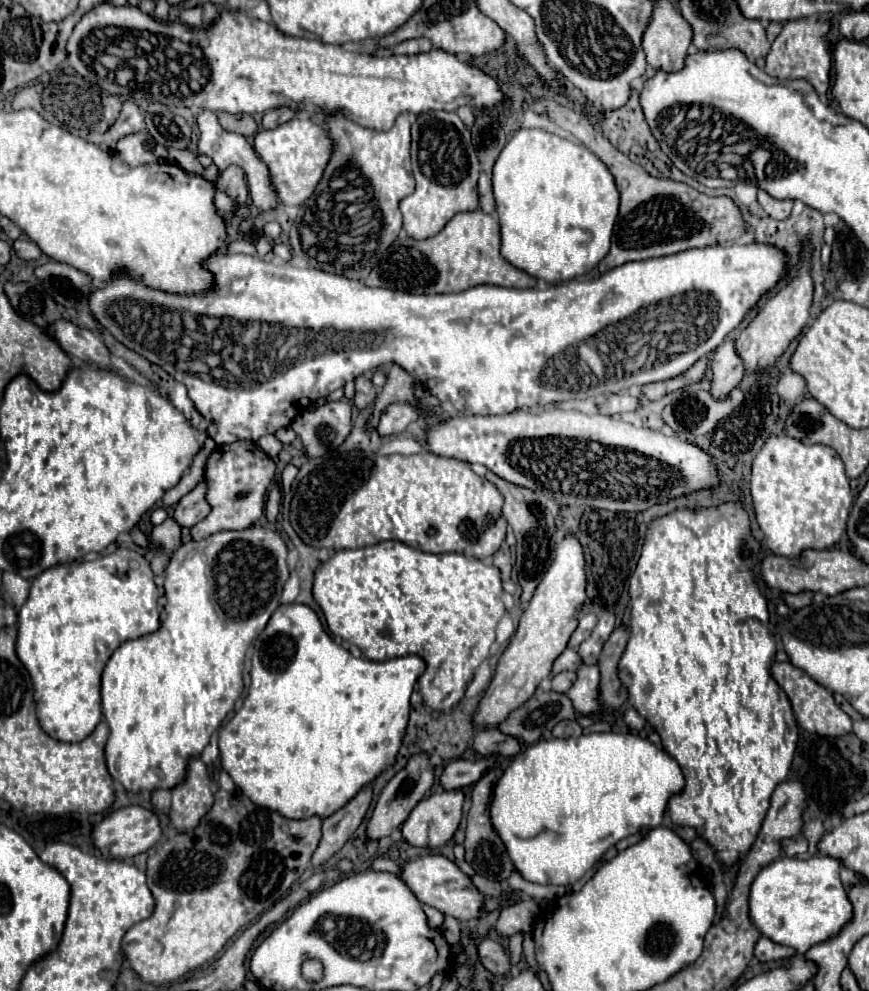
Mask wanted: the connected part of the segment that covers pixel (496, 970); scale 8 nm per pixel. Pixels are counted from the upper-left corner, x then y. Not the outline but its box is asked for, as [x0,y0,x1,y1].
[478,938,510,974]

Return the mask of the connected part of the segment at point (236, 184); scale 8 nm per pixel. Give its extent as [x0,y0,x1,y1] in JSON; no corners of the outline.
[216,166,248,206]

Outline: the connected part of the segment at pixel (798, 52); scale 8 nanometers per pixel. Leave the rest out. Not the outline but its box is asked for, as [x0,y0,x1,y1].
[766,20,832,96]

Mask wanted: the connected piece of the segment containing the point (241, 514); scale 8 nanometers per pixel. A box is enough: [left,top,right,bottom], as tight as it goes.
[190,440,274,540]

